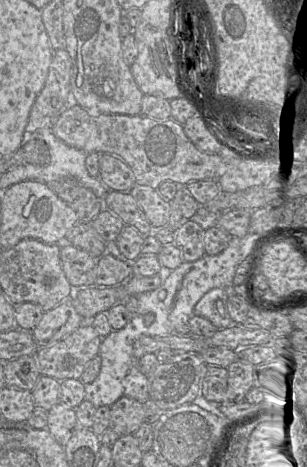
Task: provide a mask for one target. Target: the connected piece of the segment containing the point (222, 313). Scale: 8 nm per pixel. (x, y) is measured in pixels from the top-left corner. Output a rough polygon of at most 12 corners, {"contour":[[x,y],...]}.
{"contour":[[215,288],[196,304],[194,315],[217,330],[237,325],[228,313],[230,290]]}

